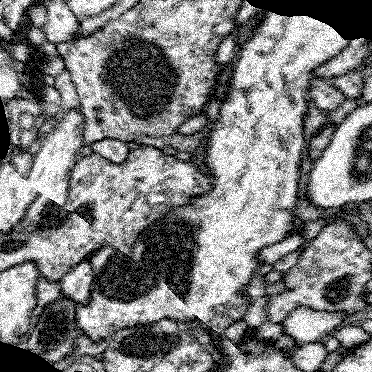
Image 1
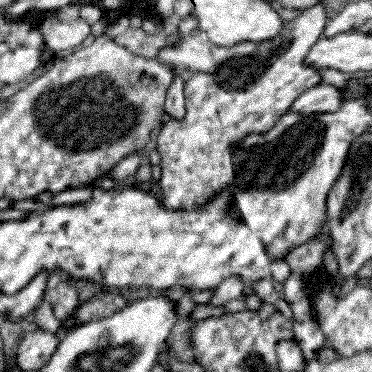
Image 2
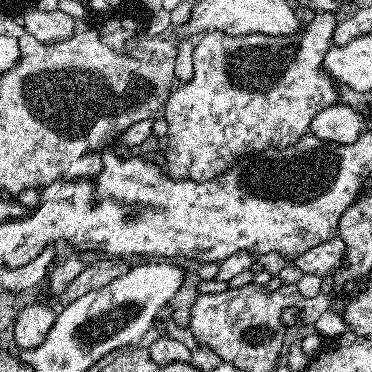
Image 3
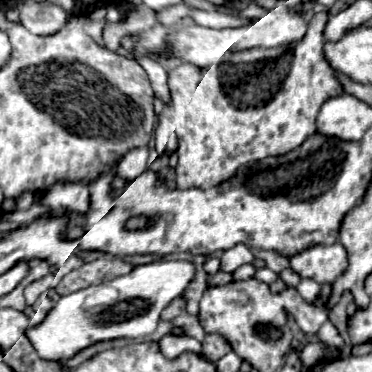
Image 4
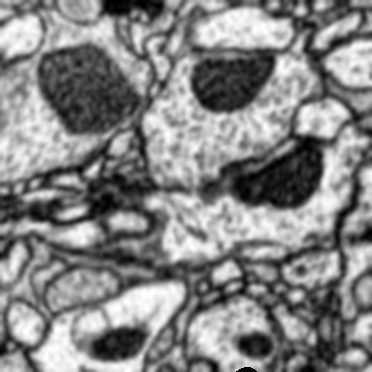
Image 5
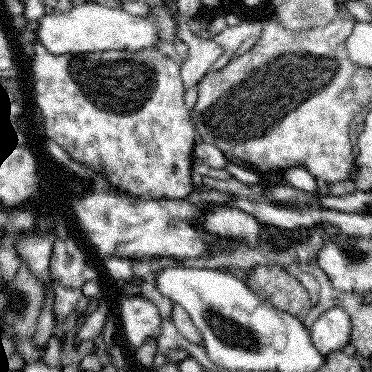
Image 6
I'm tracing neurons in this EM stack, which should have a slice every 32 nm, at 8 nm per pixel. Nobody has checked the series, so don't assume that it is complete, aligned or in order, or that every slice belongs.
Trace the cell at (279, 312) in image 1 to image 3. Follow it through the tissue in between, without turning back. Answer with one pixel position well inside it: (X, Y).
(249, 337)

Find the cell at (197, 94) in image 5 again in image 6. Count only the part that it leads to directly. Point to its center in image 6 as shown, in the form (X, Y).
(125, 112)

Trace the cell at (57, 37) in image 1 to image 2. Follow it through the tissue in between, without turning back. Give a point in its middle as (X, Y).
(63, 37)

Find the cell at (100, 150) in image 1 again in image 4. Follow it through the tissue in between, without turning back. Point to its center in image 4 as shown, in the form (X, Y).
(156, 73)

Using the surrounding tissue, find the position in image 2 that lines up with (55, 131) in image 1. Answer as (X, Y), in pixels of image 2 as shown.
(181, 37)

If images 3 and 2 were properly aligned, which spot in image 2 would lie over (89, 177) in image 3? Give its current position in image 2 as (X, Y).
(80, 207)

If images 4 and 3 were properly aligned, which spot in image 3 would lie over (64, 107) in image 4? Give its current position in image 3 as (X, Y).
(61, 112)

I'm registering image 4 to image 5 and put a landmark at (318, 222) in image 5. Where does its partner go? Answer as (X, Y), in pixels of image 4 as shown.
(326, 219)

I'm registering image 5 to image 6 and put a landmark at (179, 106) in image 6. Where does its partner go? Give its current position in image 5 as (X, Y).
(162, 94)

